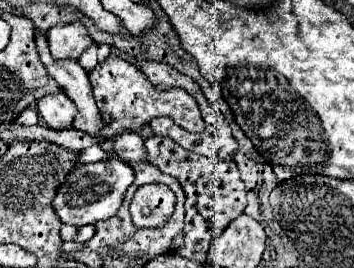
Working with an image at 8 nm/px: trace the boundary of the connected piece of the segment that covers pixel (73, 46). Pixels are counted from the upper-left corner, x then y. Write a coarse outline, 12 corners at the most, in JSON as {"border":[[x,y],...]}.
{"border":[[82,21],[48,31],[56,59],[78,57],[94,41]]}

